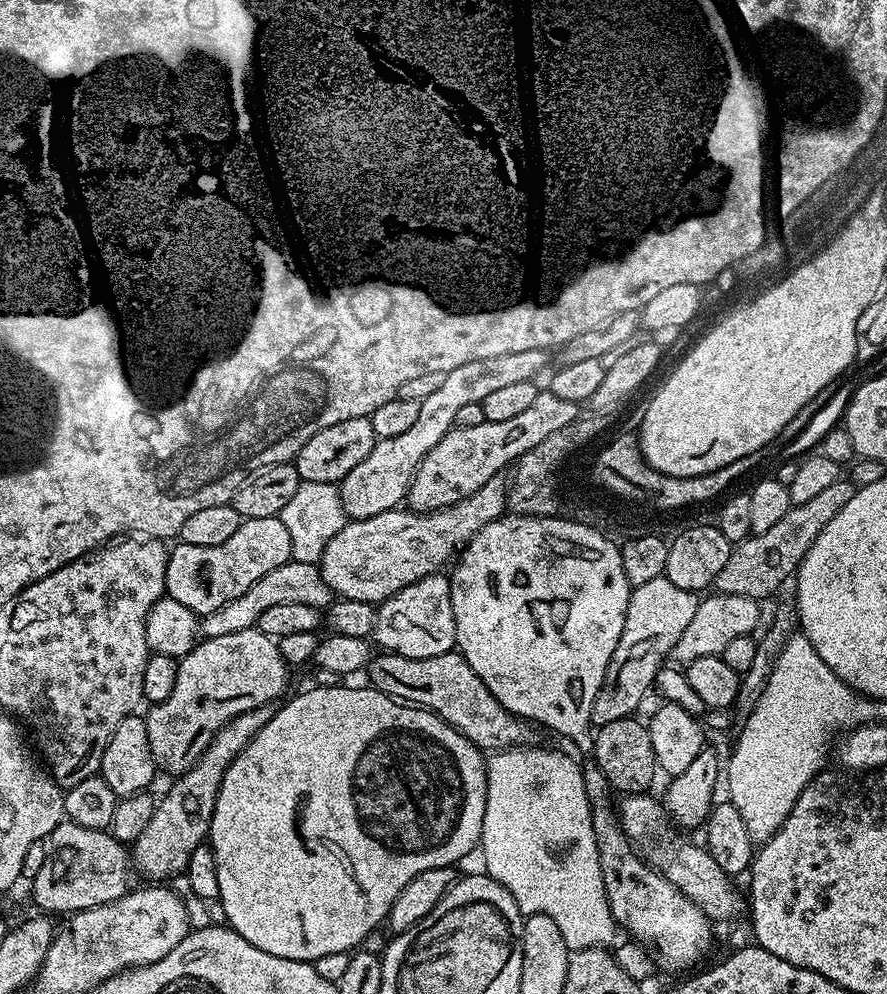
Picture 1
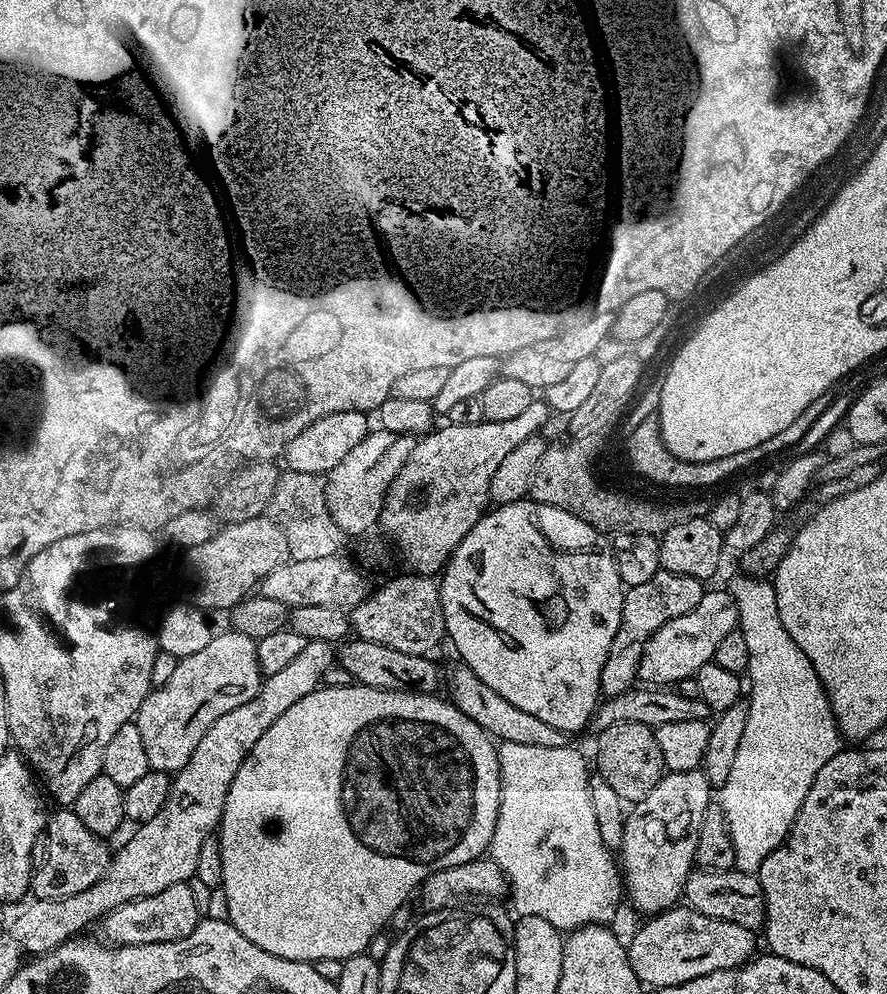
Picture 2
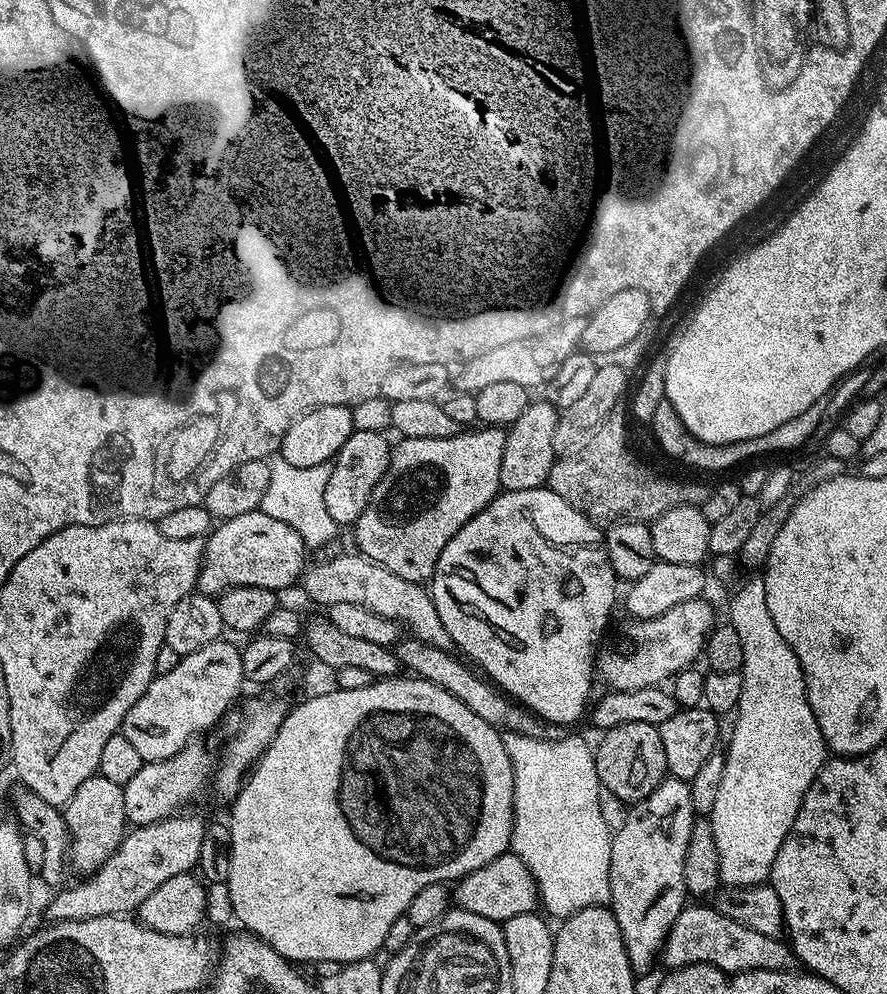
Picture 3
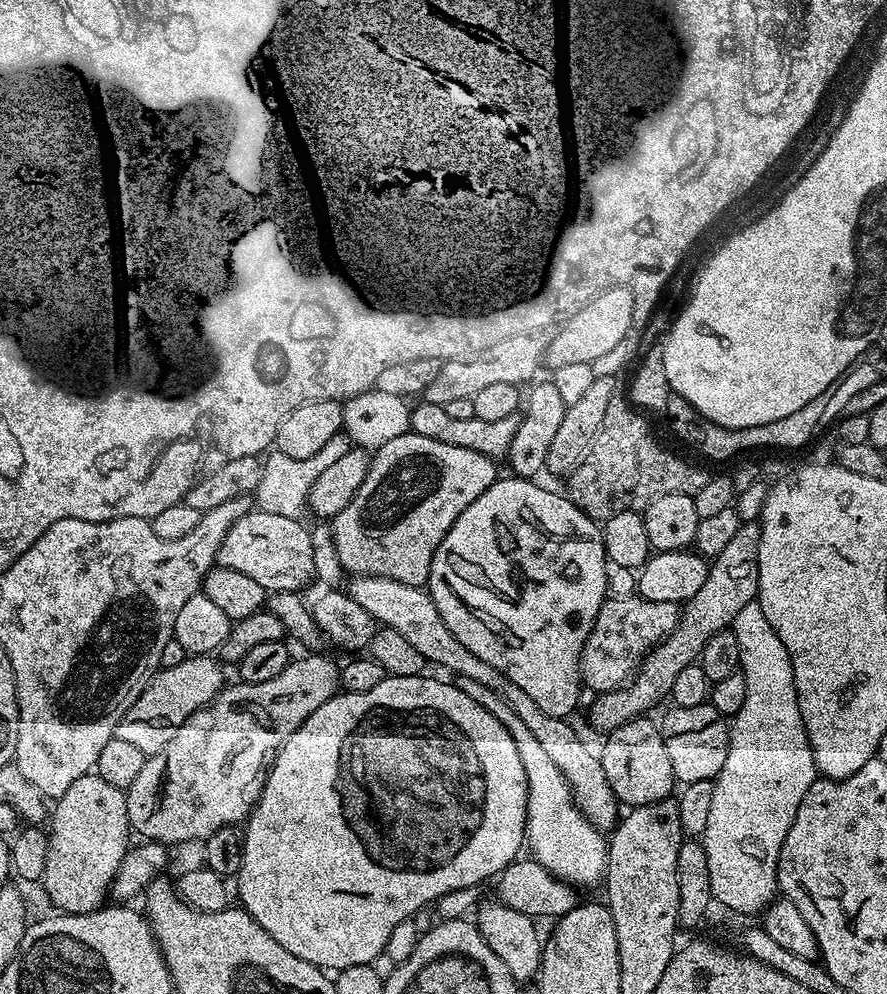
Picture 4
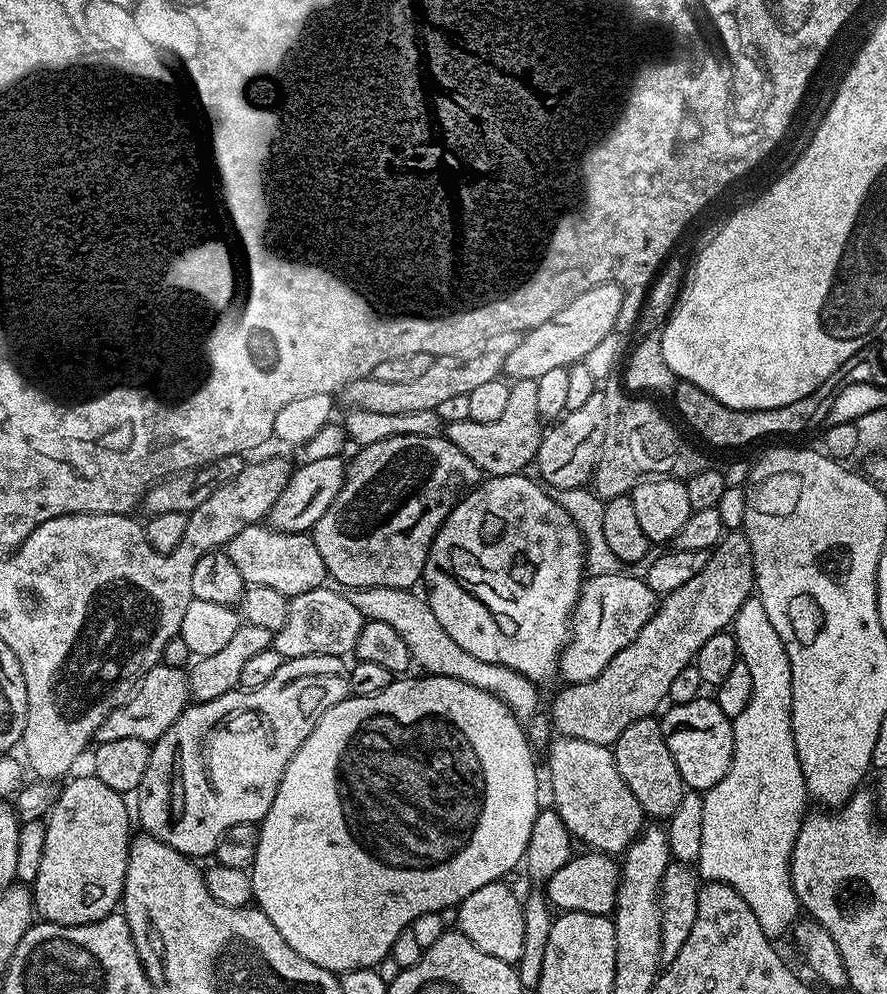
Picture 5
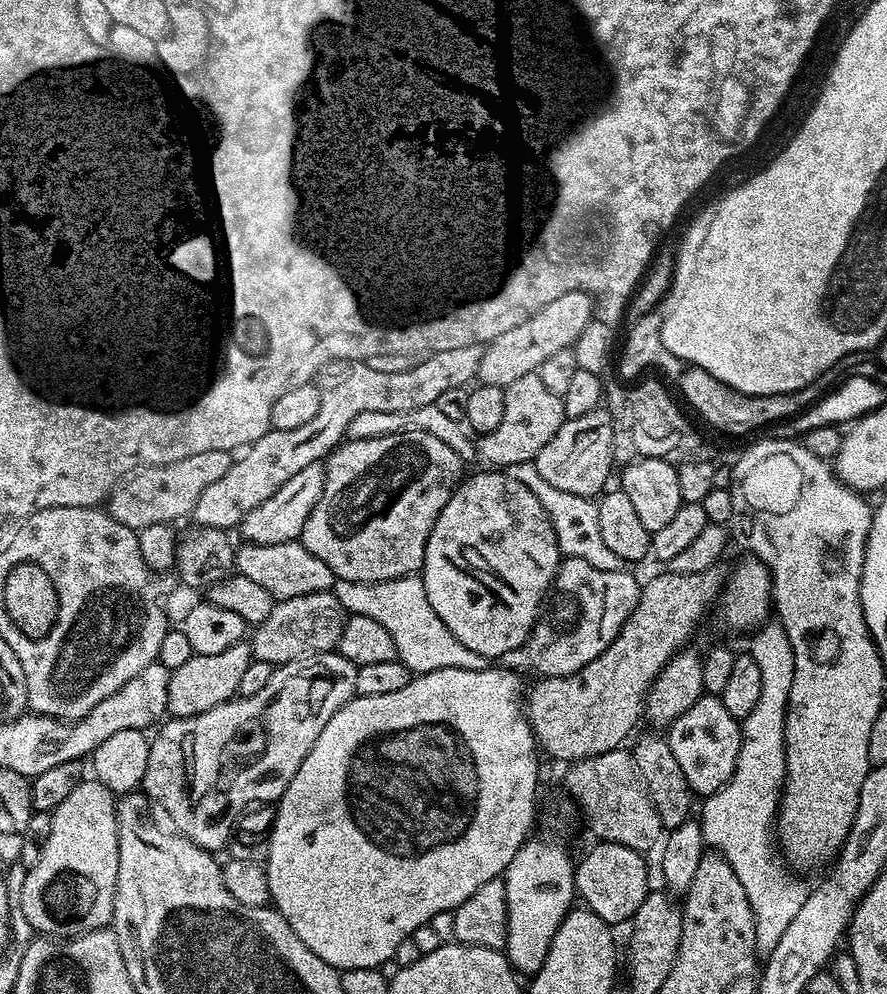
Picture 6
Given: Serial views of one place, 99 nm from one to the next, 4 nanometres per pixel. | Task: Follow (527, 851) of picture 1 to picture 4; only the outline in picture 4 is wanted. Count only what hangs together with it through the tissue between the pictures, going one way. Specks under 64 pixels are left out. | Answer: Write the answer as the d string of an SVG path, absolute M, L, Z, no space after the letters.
M456 676L454 683L462 690L462 694L470 694L478 706L490 710L502 726L514 738L514 746L518 746L518 754L522 757L522 770L526 770L526 782L528 783L528 817L526 818L526 848L531 859L536 860L552 876L565 880L567 884L588 888L605 879L608 871L608 840L605 833L585 818L580 807L576 805L576 799L572 797L570 786L554 766L552 759L546 755L546 750L530 734L529 728L522 723L522 718L514 714L510 702L506 702L490 686L482 686L474 678Z

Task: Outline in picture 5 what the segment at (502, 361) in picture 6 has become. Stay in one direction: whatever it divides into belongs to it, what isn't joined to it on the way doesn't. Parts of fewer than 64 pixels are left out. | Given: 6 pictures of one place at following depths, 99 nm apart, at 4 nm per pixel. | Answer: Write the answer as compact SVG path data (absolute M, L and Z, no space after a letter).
M599 284L578 294L566 307L542 322L542 326L530 328L520 336L518 346L514 346L514 350L510 350L504 359L503 375L512 382L536 381L550 370L581 363L586 354L590 354L590 350L606 338L606 334L617 331L623 301L624 291L616 284Z

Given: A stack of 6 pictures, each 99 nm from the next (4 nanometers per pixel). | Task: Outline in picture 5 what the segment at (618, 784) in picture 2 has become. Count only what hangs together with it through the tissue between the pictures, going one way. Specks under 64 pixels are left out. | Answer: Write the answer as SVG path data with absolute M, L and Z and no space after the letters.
M651 716L631 723L616 740L612 753L618 774L622 774L622 782L634 790L634 798L638 798L645 817L652 819L653 816L656 822L668 821L674 810L678 810L686 785L682 774L678 774L678 766L674 766L674 758L670 758L660 720Z

